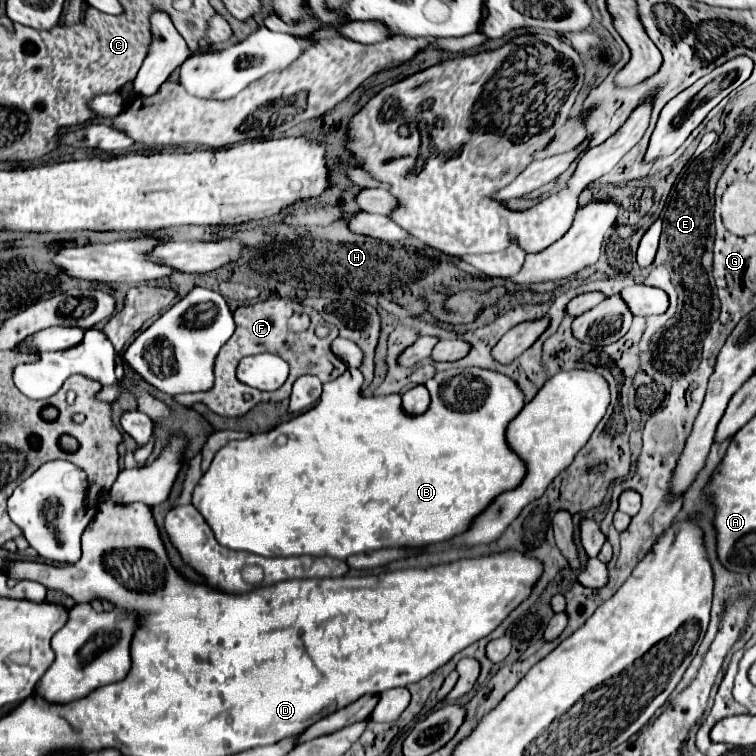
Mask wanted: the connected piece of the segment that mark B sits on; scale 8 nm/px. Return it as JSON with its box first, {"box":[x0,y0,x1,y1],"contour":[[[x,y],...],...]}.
{"box":[192,367,525,560],"contour":[[[349,367],[341,376],[331,382],[323,384],[321,400],[315,408],[307,410],[275,426],[263,434],[251,434],[247,440],[233,440],[225,444],[213,458],[207,474],[203,474],[192,495],[192,504],[211,526],[215,538],[229,546],[231,550],[245,550],[259,556],[331,556],[337,560],[347,560],[351,554],[361,554],[379,548],[395,548],[395,546],[429,546],[443,540],[453,538],[459,532],[469,528],[469,522],[487,508],[487,504],[501,492],[515,488],[525,476],[523,460],[507,446],[505,442],[505,428],[509,420],[513,420],[523,408],[523,392],[517,384],[507,378],[505,374],[481,370],[481,368],[451,368],[445,372],[437,372],[425,386],[431,392],[431,406],[423,416],[409,416],[403,406],[399,394],[389,396],[361,396],[361,390],[351,381],[362,381],[363,375],[357,368]]]}

